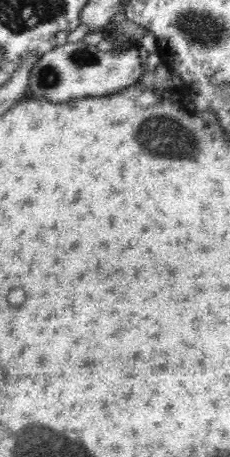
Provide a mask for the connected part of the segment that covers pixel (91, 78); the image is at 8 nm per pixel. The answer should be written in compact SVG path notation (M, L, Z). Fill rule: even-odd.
M84 39L68 42L37 57L37 62L29 70L27 97L43 97L53 102L65 102L81 96L103 96L113 94L134 85L143 74L143 62L139 59L140 48L134 44L120 54L101 51L87 44Z

